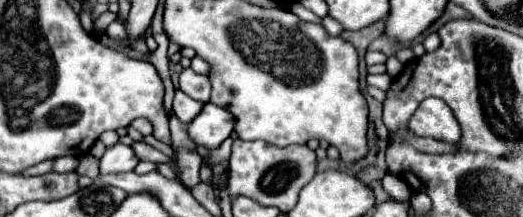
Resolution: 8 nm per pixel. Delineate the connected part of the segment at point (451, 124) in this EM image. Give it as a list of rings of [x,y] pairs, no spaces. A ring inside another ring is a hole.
[[[427,98],[409,118],[407,130],[415,136],[427,136],[457,146],[461,142],[461,128],[451,108],[441,98]]]

